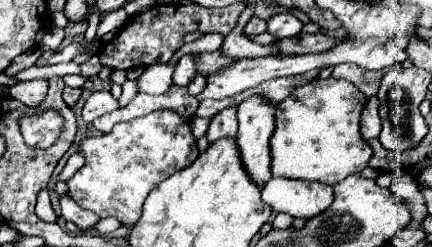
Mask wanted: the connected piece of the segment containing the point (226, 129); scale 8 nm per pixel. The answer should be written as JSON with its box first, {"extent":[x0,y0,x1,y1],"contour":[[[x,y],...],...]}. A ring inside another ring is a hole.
{"extent":[206,106,238,142],"contour":[[[232,106],[232,108],[220,110],[212,118],[206,136],[210,142],[214,142],[214,140],[224,138],[224,136],[236,136],[236,132],[238,132],[238,118],[236,118],[236,106]]]}

